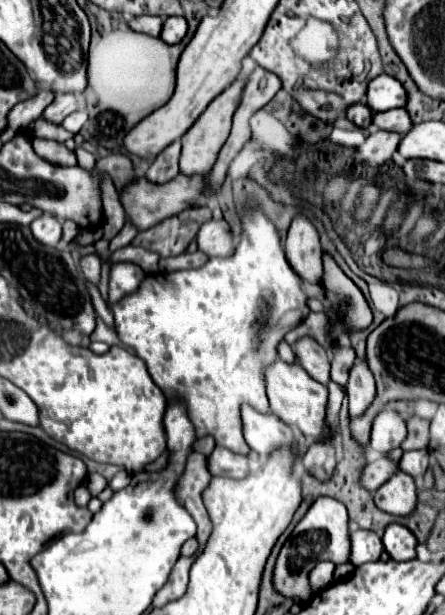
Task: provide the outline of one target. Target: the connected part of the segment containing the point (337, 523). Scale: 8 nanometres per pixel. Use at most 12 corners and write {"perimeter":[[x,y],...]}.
{"perimeter":[[318,497],[284,543],[274,587],[310,595],[318,561],[349,562],[346,507]]}

